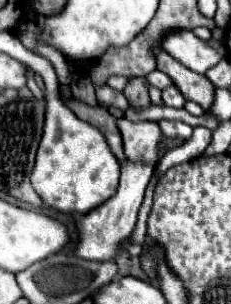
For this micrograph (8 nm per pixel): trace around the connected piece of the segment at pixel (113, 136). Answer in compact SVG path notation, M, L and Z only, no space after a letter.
M71 99L71 101L65 101L67 107L71 107L71 111L87 121L89 125L93 125L95 129L99 129L103 133L103 137L107 139L113 155L119 159L119 161L125 161L125 155L123 155L123 139L119 135L119 127L117 127L117 117L113 117L109 111L105 111L103 107L89 107L77 99Z

